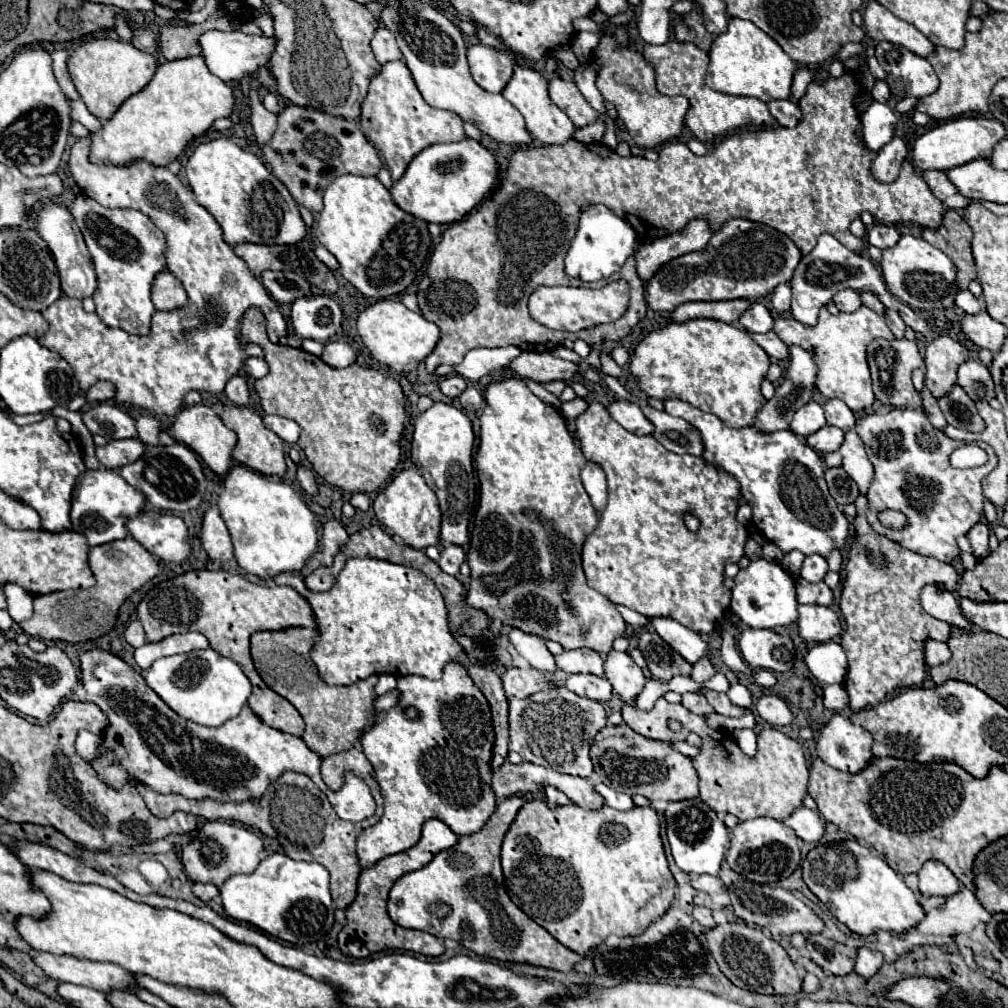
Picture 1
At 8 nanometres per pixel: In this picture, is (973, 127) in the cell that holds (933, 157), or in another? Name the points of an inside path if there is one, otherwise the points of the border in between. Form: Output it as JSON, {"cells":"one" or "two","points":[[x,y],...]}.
{"cells":"one","points":[[929,154]]}

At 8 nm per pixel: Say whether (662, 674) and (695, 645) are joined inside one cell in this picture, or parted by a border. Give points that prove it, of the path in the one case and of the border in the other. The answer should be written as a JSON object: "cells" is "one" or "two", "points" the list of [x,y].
{"cells":"two","points":[[652,629],[657,631],[657,634],[669,646],[673,647],[673,650],[676,650],[692,665]]}

